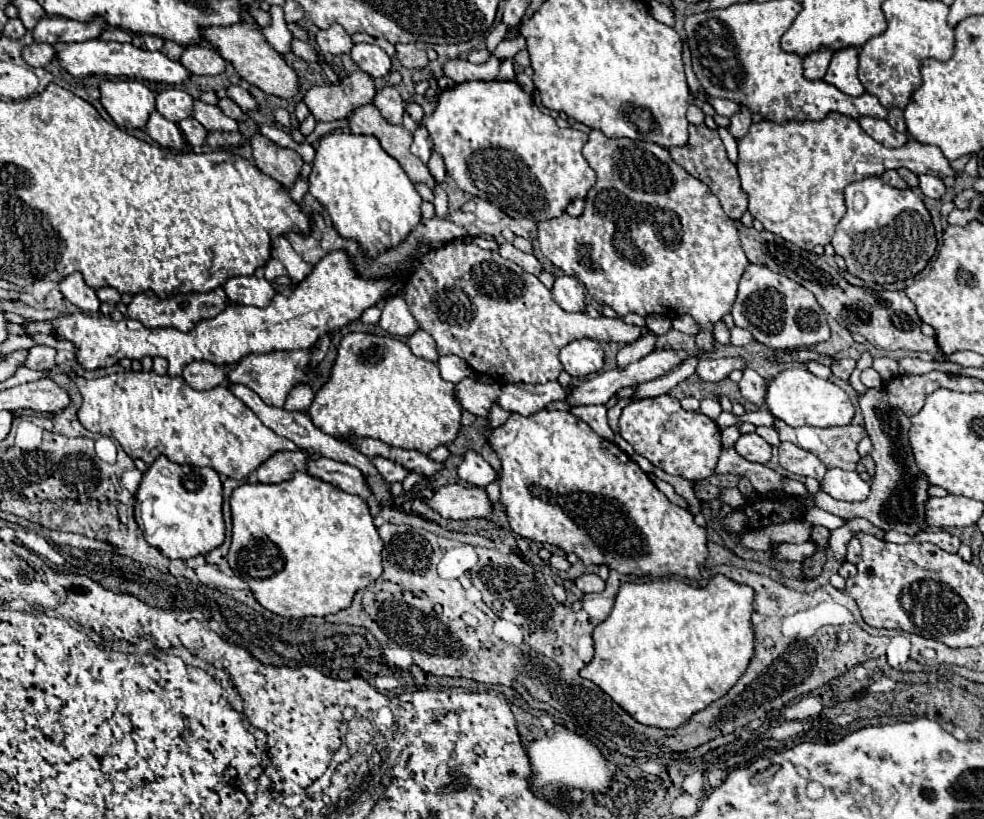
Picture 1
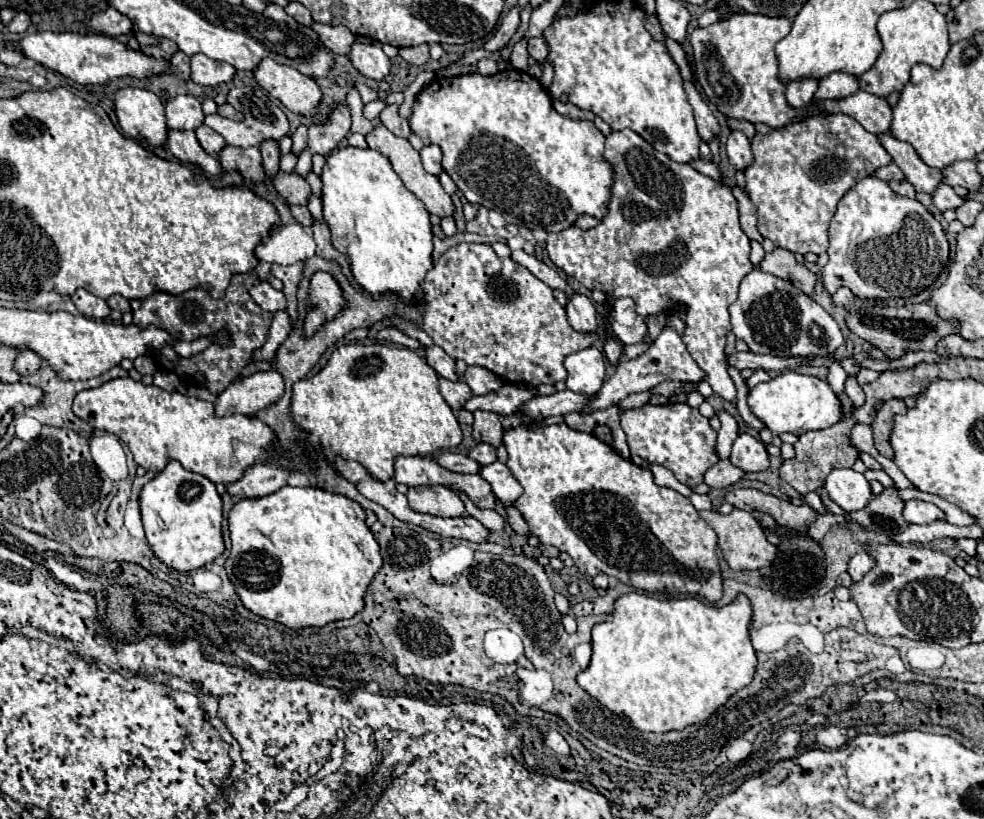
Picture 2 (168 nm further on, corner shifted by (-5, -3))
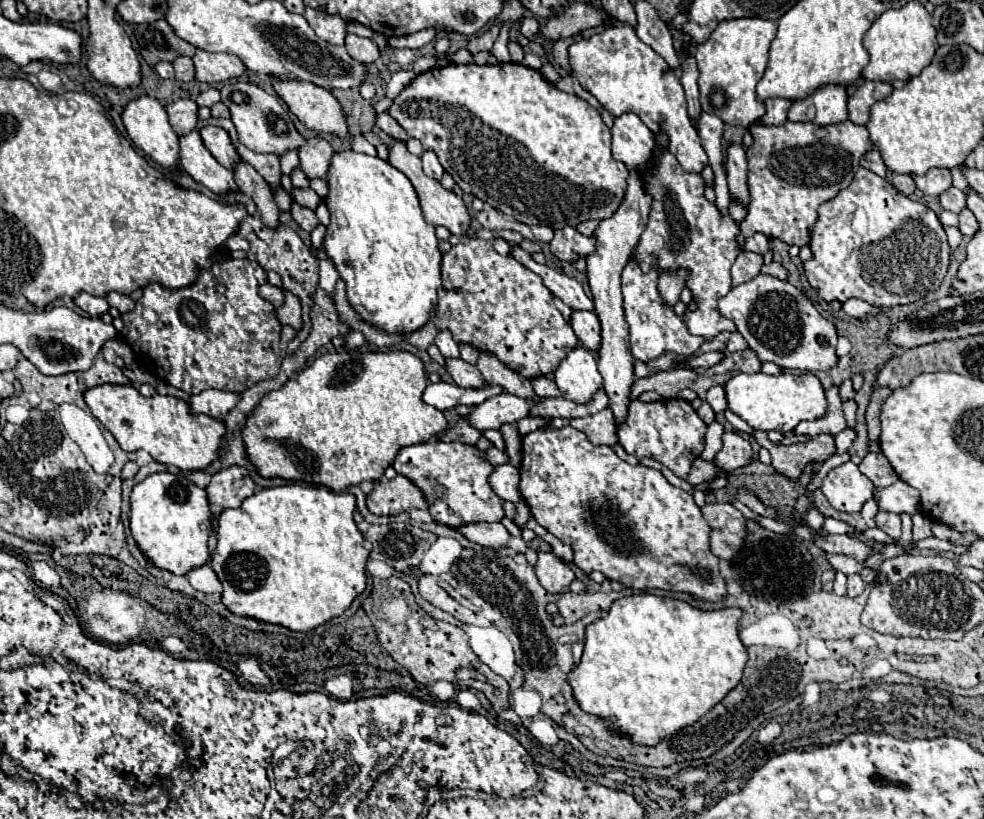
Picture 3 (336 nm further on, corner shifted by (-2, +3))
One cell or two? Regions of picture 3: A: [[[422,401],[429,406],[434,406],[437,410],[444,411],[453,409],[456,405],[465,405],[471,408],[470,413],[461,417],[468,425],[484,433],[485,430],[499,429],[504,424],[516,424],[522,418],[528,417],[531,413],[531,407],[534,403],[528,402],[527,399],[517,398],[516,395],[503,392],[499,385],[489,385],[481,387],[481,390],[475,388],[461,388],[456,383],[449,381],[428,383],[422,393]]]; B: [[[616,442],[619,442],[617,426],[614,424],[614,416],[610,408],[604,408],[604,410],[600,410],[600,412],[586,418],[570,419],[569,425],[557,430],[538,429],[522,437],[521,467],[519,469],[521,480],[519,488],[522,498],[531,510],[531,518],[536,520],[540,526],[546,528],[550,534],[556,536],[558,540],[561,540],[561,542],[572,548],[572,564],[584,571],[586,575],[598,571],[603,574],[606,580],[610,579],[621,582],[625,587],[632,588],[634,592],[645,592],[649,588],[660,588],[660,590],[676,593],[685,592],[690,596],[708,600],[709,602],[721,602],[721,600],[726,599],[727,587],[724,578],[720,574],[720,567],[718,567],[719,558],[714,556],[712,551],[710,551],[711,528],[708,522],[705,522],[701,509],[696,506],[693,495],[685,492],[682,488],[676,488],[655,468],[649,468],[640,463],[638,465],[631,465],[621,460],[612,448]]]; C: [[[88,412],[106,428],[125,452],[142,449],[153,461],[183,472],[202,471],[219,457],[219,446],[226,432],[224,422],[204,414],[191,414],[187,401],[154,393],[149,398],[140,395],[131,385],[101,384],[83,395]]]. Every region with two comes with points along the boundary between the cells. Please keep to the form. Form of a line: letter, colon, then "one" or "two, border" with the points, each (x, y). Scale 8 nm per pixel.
A: two, border (502, 392), (488, 397), (471, 408)
B: two, border (568, 425), (581, 431), (593, 445), (605, 444), (611, 447)
C: one

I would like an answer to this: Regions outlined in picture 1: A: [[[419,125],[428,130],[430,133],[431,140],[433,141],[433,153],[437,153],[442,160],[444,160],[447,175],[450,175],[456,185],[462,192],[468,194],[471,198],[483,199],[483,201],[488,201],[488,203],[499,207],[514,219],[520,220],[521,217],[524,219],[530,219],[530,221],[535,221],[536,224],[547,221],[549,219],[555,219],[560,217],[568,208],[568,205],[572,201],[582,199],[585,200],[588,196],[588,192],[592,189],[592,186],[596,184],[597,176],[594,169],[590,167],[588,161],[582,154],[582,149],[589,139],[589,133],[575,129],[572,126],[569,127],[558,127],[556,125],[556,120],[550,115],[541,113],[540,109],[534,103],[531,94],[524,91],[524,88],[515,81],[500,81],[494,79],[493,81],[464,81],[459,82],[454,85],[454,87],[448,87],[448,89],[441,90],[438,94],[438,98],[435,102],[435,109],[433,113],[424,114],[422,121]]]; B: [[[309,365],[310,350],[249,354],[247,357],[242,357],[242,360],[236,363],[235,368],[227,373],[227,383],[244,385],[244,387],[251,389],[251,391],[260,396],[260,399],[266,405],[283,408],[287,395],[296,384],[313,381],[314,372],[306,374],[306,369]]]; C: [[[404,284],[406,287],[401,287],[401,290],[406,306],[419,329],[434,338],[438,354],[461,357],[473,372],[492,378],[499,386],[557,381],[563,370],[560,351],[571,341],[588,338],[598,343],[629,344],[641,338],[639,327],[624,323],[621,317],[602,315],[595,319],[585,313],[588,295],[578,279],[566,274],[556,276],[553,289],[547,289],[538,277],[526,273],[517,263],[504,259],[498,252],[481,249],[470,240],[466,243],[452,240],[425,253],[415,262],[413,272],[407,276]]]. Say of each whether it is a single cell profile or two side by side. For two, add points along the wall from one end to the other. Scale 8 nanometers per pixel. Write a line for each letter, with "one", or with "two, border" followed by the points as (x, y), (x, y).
A: one
B: one
C: two, border (551, 289), (552, 297), (565, 310), (568, 312), (584, 312)

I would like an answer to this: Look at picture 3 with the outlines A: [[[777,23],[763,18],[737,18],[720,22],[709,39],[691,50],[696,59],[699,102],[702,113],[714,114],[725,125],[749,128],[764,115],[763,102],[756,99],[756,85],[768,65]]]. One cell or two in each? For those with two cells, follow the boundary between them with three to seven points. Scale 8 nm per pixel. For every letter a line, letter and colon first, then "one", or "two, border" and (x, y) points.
A: one

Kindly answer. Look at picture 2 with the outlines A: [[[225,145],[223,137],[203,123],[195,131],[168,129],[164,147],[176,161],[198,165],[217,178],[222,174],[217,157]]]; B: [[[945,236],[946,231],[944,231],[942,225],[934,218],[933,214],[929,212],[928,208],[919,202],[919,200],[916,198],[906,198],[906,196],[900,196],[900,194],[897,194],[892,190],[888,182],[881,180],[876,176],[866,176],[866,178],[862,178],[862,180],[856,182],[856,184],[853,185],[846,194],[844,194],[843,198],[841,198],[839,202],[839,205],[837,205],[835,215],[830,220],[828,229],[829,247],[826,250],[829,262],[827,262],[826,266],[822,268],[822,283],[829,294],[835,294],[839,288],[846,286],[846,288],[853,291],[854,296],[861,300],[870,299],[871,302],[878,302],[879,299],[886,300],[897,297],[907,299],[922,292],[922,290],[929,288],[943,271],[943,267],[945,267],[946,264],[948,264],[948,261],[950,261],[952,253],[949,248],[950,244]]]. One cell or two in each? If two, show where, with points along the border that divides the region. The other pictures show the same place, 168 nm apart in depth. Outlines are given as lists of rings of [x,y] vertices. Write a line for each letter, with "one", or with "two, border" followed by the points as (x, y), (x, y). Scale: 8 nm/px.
A: two, border (194, 131), (198, 143), (216, 158)
B: one

